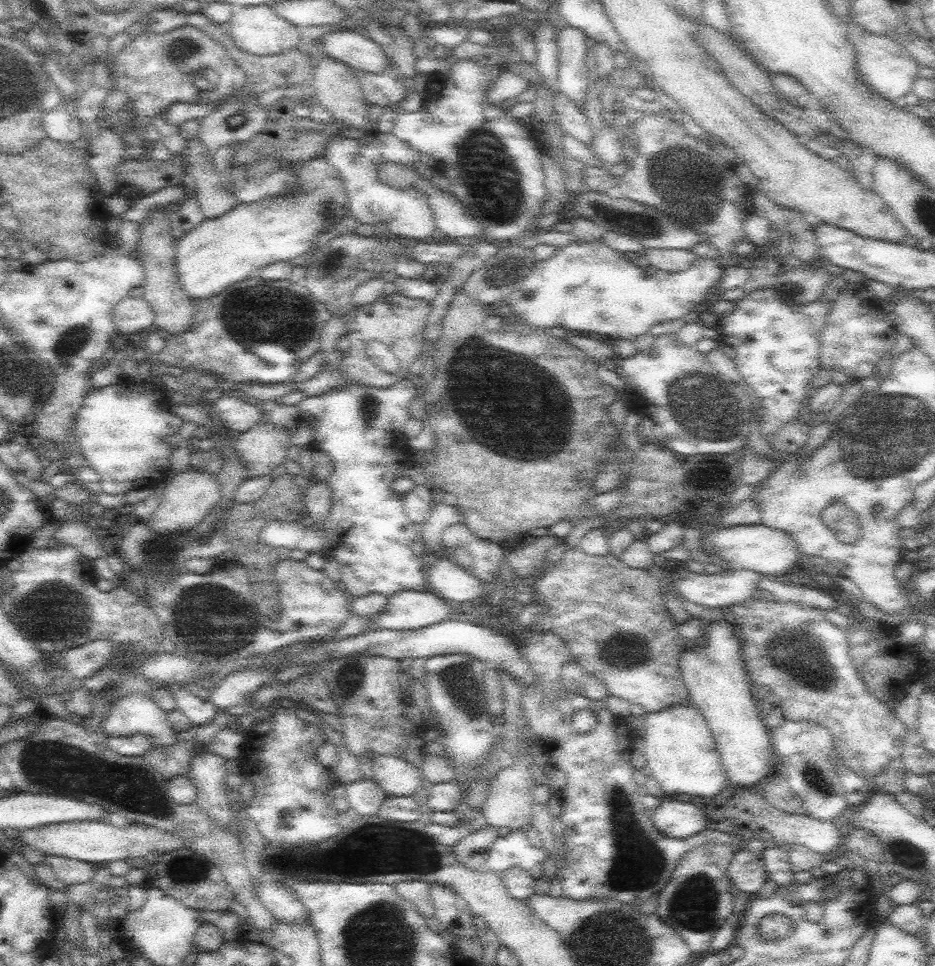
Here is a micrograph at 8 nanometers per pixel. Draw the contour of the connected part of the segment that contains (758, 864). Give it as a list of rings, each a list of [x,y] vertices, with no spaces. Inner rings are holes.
[[[747,848],[736,852],[728,866],[728,877],[733,887],[749,895],[762,890],[769,876],[768,859],[758,857]]]

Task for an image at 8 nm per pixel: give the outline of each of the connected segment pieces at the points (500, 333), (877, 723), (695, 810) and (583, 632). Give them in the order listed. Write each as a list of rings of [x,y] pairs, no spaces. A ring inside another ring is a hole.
[[[461,288],[456,291],[443,318],[443,329],[431,354],[434,358],[434,376],[430,382],[426,382],[422,397],[426,405],[424,418],[430,421],[436,436],[436,445],[430,453],[434,459],[426,461],[423,469],[429,485],[458,496],[457,507],[462,510],[464,522],[477,538],[500,544],[504,550],[514,550],[532,534],[534,528],[545,529],[561,520],[575,522],[587,518],[580,515],[586,504],[598,518],[599,512],[592,499],[597,494],[594,481],[600,465],[606,461],[608,448],[614,448],[622,469],[619,486],[626,483],[624,473],[631,454],[624,442],[612,442],[618,430],[608,417],[609,407],[619,397],[612,386],[598,377],[595,360],[566,340],[554,338],[550,330],[531,328],[530,324],[524,322],[521,326],[514,316],[507,313],[504,313],[505,321],[500,329],[486,331],[484,321],[490,312],[489,306],[470,298]],[[508,320],[516,327],[512,333],[504,331]]]
[[[752,599],[732,605],[736,614],[742,656],[752,683],[759,692],[778,701],[777,716],[786,720],[807,720],[823,724],[834,737],[842,762],[858,776],[873,780],[885,772],[888,764],[897,762],[903,752],[903,744],[909,735],[908,727],[876,695],[872,694],[860,676],[850,654],[847,632],[826,618],[825,610],[813,608],[801,602],[752,602]]]
[[[662,800],[653,811],[653,823],[673,839],[694,836],[710,826],[702,806],[678,800]]]
[[[577,546],[568,548],[559,563],[545,567],[538,574],[538,579],[538,599],[549,606],[551,631],[567,642],[573,660],[589,674],[604,680],[610,695],[628,700],[632,707],[642,706],[642,716],[683,703],[689,698],[680,670],[680,657],[687,649],[688,639],[682,637],[674,617],[666,607],[665,601],[669,597],[667,577],[657,579],[648,569],[630,568],[614,555],[585,555]]]

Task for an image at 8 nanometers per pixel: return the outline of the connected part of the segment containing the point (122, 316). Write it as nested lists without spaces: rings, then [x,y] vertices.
[[[143,296],[123,298],[113,310],[113,321],[120,334],[154,329],[155,312]]]

